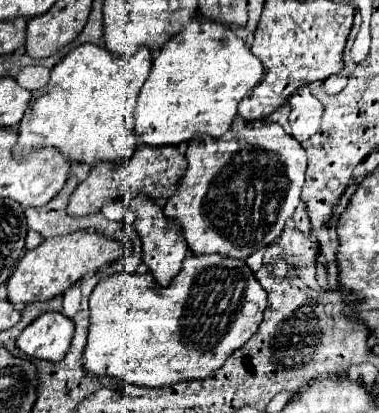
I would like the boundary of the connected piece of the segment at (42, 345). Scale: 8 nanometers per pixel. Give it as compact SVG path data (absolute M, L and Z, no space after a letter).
M46 311L34 319L16 339L16 345L22 353L36 359L60 361L74 337L74 323L62 313Z

